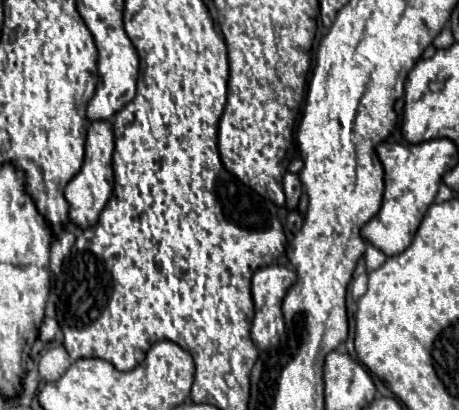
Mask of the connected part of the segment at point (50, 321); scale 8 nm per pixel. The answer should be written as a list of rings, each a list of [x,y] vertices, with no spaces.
[[[45,318],[45,320],[43,320],[43,324],[41,324],[41,330],[39,330],[39,340],[41,340],[43,344],[53,342],[53,340],[55,340],[57,330],[59,330],[57,320],[55,320],[55,318]]]

